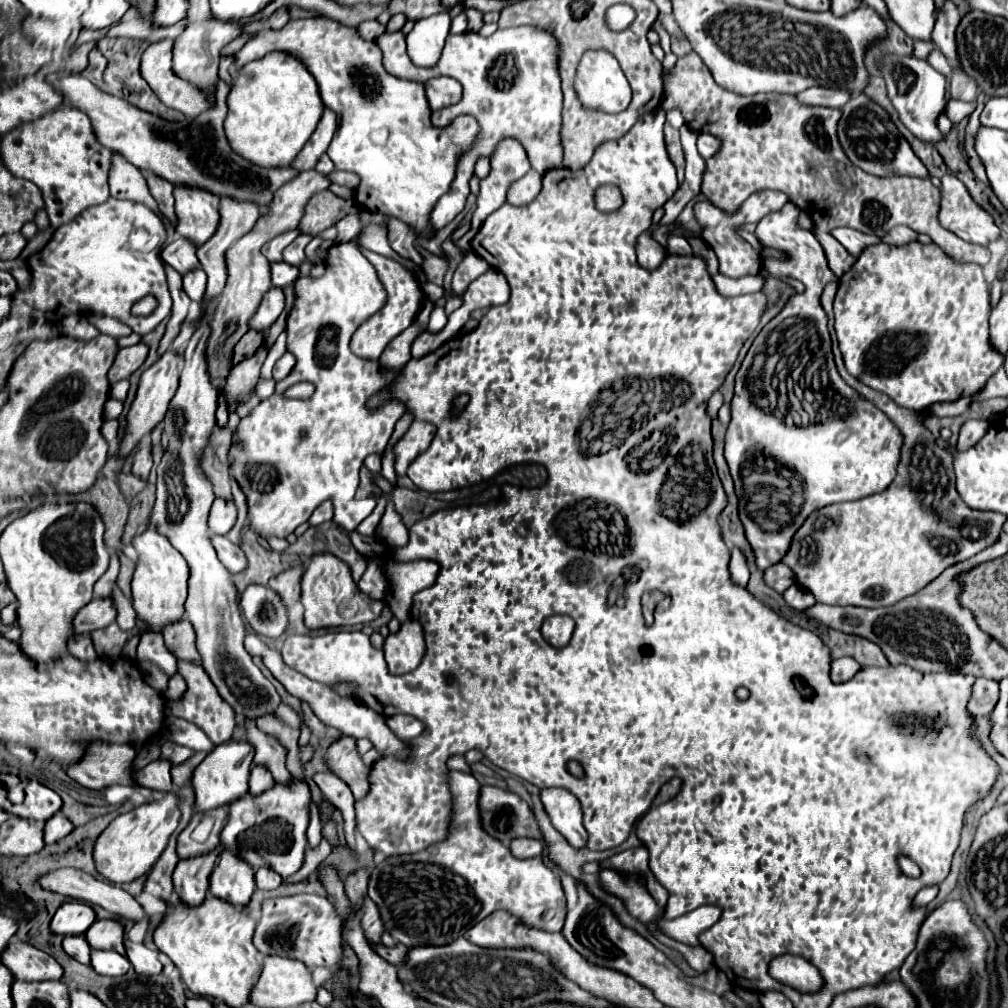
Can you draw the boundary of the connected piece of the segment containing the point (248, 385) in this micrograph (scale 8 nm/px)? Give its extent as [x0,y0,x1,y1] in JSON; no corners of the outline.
[224,340,268,400]

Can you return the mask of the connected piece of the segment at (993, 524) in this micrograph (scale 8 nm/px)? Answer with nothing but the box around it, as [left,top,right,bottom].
[782,368,1006,608]

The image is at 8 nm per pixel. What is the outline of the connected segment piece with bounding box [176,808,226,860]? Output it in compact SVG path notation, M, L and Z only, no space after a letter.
M220 808L220 812L214 812L216 822L214 822L214 828L212 828L208 840L202 842L202 844L198 844L198 842L192 840L190 834L192 834L192 830L198 826L198 822L200 822L202 816L196 816L196 814L194 814L192 820L190 820L190 824L188 824L188 826L182 830L182 834L178 836L178 848L176 848L178 858L180 858L180 860L188 860L188 858L204 856L204 854L216 850L216 844L220 844L218 836L220 836L220 828L224 826L224 816L226 816L226 810L224 810L224 808Z

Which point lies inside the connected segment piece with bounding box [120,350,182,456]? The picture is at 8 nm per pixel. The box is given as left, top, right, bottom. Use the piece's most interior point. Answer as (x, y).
(158, 384)

